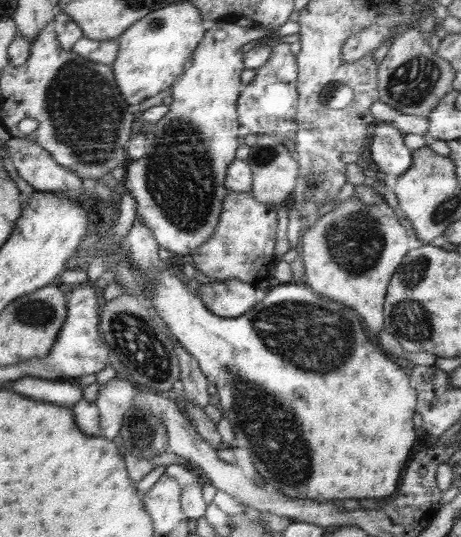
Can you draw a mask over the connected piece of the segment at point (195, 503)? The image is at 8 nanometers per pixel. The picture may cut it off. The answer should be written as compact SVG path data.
M186 465L173 466L170 471L182 485L183 507L190 520L202 518L206 512L207 504L202 498L203 481L200 475L193 475Z

